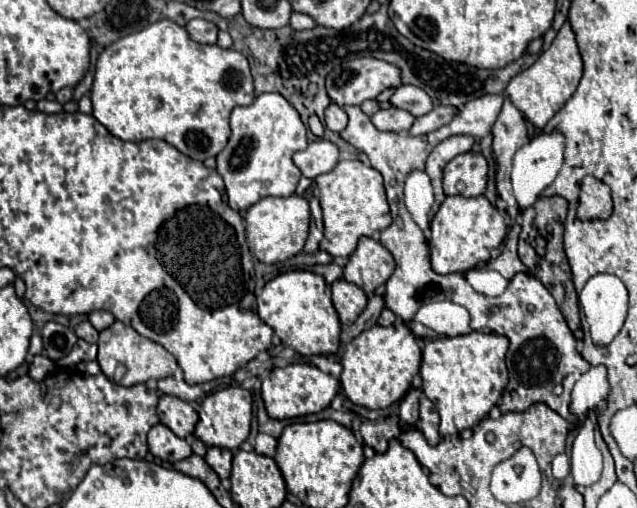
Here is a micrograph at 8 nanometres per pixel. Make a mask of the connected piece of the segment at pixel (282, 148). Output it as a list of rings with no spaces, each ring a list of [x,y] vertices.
[[[262,93],[252,105],[236,107],[230,115],[232,135],[228,145],[216,155],[216,171],[226,183],[228,205],[234,211],[246,211],[262,197],[294,195],[296,183],[302,177],[292,163],[292,155],[306,149],[306,127],[294,107],[278,93]]]

